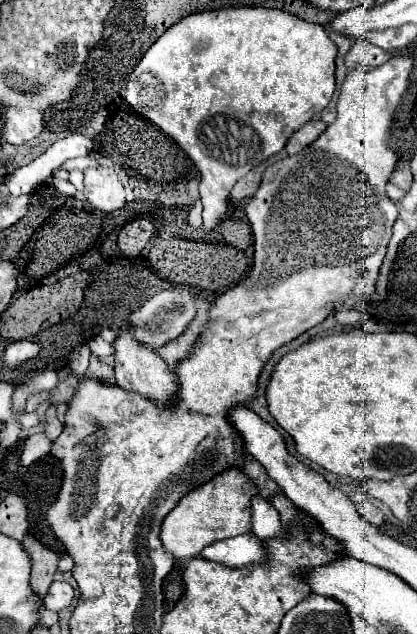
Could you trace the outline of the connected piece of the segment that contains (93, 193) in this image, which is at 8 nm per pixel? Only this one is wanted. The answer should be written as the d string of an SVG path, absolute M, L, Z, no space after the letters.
M110 167L84 171L84 195L100 211L112 213L126 205L126 191L118 175Z

